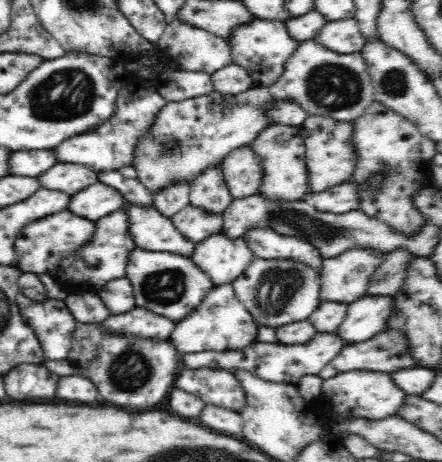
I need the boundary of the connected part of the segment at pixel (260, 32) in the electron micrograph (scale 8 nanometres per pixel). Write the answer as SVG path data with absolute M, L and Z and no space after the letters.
M255 17L252 22L246 22L246 24L238 26L236 30L232 30L229 45L233 62L247 70L256 86L269 87L280 78L286 61L294 54L299 42L290 37L284 21Z

